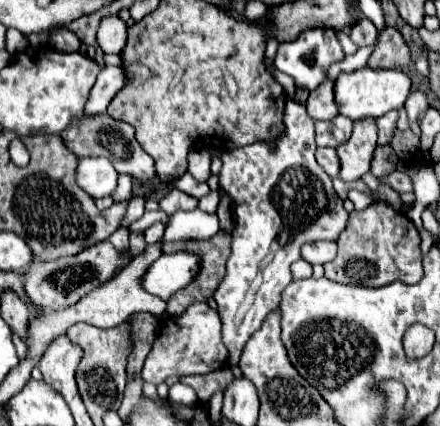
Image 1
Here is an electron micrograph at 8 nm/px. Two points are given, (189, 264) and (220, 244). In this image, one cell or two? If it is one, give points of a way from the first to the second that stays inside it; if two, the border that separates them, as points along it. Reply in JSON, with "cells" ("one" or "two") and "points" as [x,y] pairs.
{"cells":"two","points":[[163,253],[194,252],[194,254],[198,254],[201,260],[201,272],[196,276],[196,279],[185,288],[178,290],[167,301]]}

